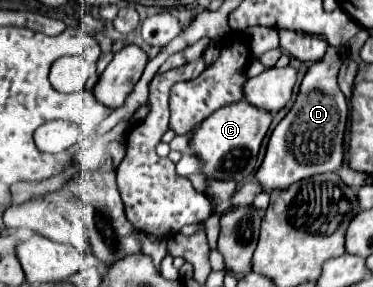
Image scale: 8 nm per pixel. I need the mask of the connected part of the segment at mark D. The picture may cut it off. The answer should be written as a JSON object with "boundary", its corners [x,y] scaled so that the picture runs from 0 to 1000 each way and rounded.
{"boundary":[[[885,164],[879,185],[826,240],[783,380],[729,456],[708,561],[681,603],[681,631],[702,652],[702,666],[724,672],[735,659],[761,659],[804,624],[906,596],[917,582],[922,463],[933,449],[933,352],[906,310],[901,268],[922,199],[928,164]]]}

